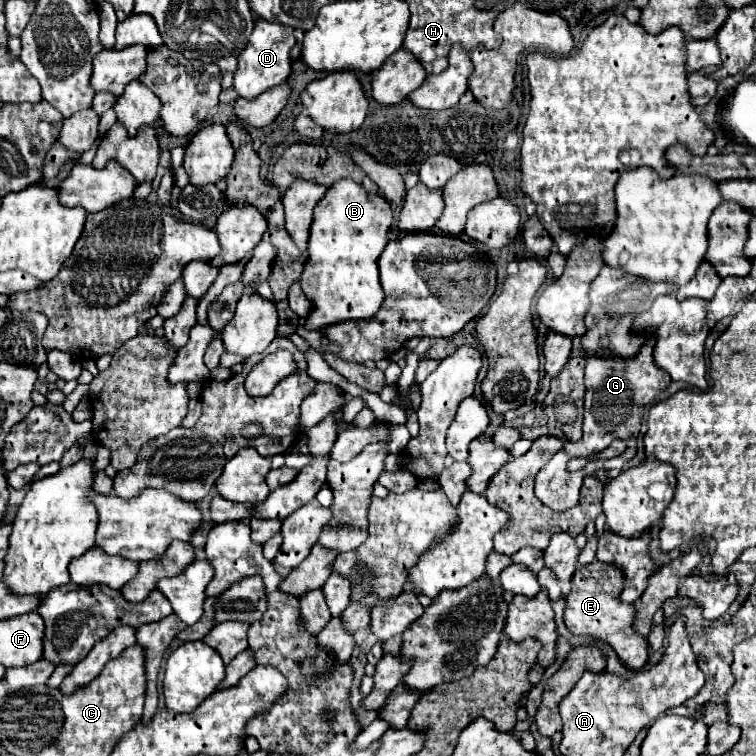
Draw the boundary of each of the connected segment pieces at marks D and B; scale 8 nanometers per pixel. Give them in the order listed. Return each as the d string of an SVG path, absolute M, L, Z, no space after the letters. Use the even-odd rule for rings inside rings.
M257 20L255 28L249 36L249 44L237 58L237 70L233 76L235 92L245 100L253 100L261 92L283 84L287 80L287 76L291 74L289 52L293 46L295 46L293 28L285 28L283 24L273 24L267 20Z
M343 178L335 182L327 194L319 200L319 204L313 210L313 222L309 232L309 246L307 246L307 262L303 266L301 274L301 288L305 296L313 302L313 310L305 318L305 330L325 330L327 326L333 326L343 320L357 320L357 318L371 318L383 304L385 292L381 288L379 280L379 268L377 258L381 256L385 244L387 244L387 232L393 222L393 212L389 202L381 194L369 194L363 190L361 184L353 182L351 178ZM317 276L319 286L311 288L309 278Z

